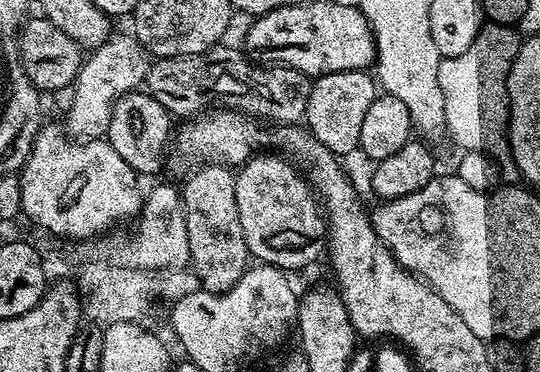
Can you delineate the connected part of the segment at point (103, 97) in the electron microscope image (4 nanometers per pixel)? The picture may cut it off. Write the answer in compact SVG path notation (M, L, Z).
M132 34L116 35L109 35L104 43L91 49L83 57L80 73L71 85L72 101L68 104L68 124L66 123L66 128L73 137L107 137L112 103L122 94L135 92L144 84L144 76L148 73L150 63L144 48Z

